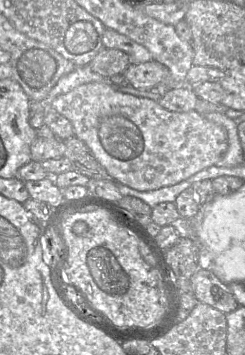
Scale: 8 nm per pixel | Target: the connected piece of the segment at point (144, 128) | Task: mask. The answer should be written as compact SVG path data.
M106 82L82 84L57 96L49 103L48 109L58 112L72 123L74 136L88 146L116 182L138 191L156 190L187 180L197 172L216 165L228 149L226 130L207 120L196 110L169 111L156 100L124 93Z

